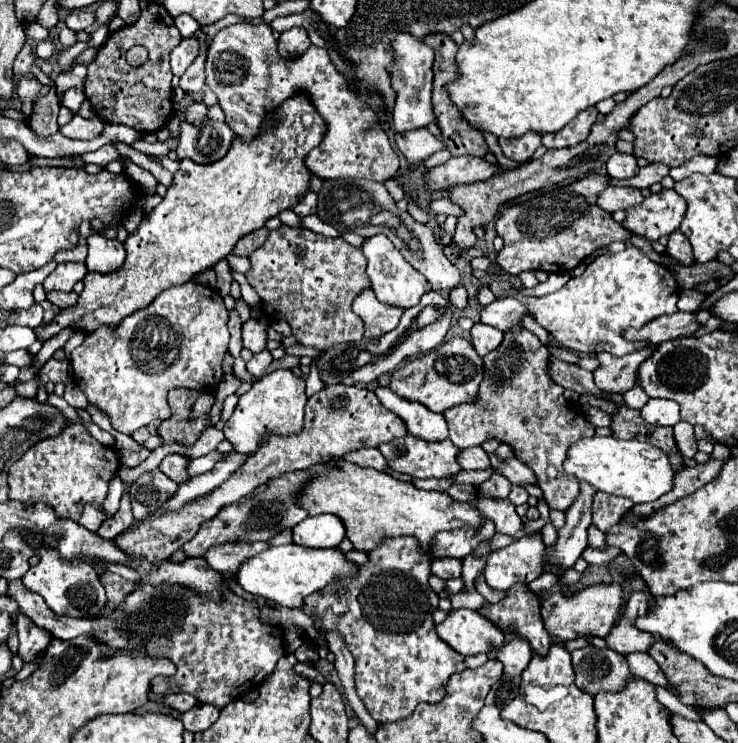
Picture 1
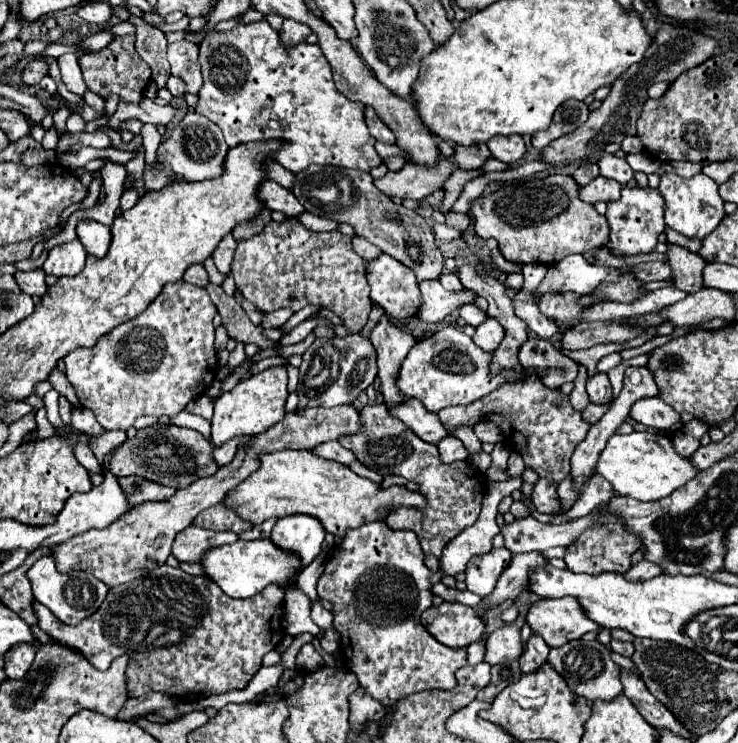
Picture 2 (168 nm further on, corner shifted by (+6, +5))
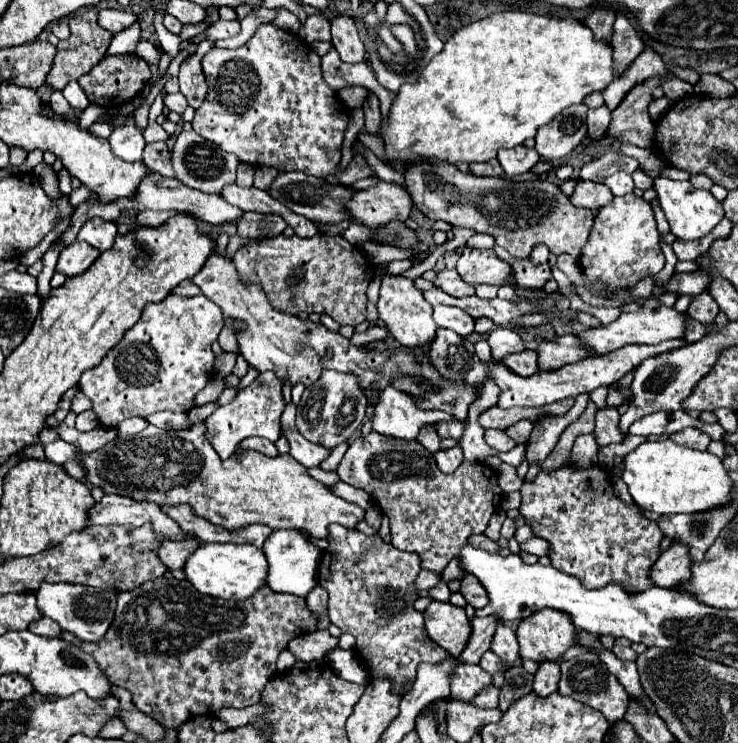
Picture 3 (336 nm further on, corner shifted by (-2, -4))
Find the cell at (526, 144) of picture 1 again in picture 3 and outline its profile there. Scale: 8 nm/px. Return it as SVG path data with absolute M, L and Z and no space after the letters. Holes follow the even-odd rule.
M520 145L512 149L500 149L498 161L508 177L516 177L530 171L540 161L540 155L536 153L536 149Z

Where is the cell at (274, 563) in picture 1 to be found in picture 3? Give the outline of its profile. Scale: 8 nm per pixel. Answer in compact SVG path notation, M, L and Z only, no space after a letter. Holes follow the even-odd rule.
M204 543L182 567L186 579L194 585L196 591L222 597L222 599L246 599L264 587L268 565L264 561L264 553L252 545L232 545L232 543Z

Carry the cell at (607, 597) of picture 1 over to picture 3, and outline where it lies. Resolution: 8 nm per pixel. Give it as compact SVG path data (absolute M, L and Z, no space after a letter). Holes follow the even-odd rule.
M556 609L536 611L522 619L516 637L520 645L520 657L536 663L556 661L566 649L574 645L576 629L568 615Z

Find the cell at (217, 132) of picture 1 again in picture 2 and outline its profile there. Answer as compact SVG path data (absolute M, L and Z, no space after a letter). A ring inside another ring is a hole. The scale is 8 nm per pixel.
M188 112L172 130L170 138L164 140L158 148L160 160L164 160L176 176L188 182L198 182L198 180L220 176L226 152L228 152L228 144L224 142L220 128L216 128L216 124L212 124L208 118L200 116L198 112Z

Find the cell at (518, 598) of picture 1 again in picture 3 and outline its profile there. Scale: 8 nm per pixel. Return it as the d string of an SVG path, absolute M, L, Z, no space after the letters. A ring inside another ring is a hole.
M544 661L540 663L536 675L534 675L534 693L538 697L548 697L550 693L558 691L558 681L560 681L560 665L554 661Z

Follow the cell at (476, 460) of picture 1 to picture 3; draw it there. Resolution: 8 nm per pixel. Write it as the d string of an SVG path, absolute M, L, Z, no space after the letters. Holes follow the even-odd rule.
M458 445L452 447L452 449L438 451L438 453L434 455L434 459L436 459L436 465L438 465L438 469L440 469L442 473L452 473L452 471L464 461L462 449L460 449Z

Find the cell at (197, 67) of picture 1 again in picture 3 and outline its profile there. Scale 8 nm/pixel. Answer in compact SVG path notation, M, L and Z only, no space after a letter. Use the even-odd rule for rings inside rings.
M168 93L164 97L164 107L168 107L170 111L176 111L176 113L184 113L184 109L186 109L186 97L180 95L180 93Z

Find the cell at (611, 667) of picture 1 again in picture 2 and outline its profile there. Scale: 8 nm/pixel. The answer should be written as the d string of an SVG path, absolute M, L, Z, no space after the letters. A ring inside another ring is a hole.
M572 640L568 644L562 644L560 648L552 648L548 662L556 668L556 672L568 682L570 690L578 696L584 696L588 700L612 700L618 694L622 694L622 682L620 666L610 656L612 650L608 646L602 646L598 640Z

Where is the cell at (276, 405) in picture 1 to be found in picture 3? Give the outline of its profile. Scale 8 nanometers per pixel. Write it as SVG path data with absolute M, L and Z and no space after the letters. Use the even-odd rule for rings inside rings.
M272 371L260 373L246 389L240 389L238 395L232 399L232 403L218 407L206 421L206 437L212 443L214 451L220 459L228 459L234 449L244 441L246 437L264 437L268 441L278 441L280 437L280 415L284 411L284 399L282 399L282 385L278 377Z

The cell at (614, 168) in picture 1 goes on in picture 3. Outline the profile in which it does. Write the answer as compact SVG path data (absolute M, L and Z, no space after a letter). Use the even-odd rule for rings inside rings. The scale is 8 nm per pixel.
M618 171L618 173L610 175L610 177L606 177L604 185L612 191L612 195L628 195L634 189L632 177L628 173L624 173L624 171Z

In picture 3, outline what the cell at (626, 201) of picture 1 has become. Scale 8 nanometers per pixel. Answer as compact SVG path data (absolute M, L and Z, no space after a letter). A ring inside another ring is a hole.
M578 179L574 193L570 195L572 205L584 207L584 209L600 209L612 201L612 193L604 183L594 183L594 181L584 181Z

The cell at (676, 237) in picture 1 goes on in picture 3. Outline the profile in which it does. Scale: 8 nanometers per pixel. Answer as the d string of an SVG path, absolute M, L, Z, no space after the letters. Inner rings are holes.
M700 293L700 295L692 301L692 305L688 307L686 313L688 313L694 321L702 323L704 327L710 327L710 325L714 325L714 319L716 319L718 311L720 311L720 307L716 305L716 301L714 301L708 293Z

